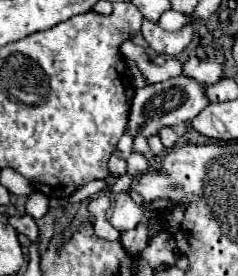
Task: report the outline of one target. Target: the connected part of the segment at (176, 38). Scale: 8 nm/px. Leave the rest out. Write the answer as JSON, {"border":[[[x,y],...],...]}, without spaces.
{"border":[[[143,20],[143,24],[141,24],[141,36],[145,38],[145,42],[157,54],[165,54],[165,56],[177,56],[179,52],[183,52],[189,46],[189,42],[195,36],[205,36],[205,34],[207,34],[207,28],[197,24],[195,20],[175,32],[161,30],[161,26],[157,22],[149,22],[149,20]]]}

